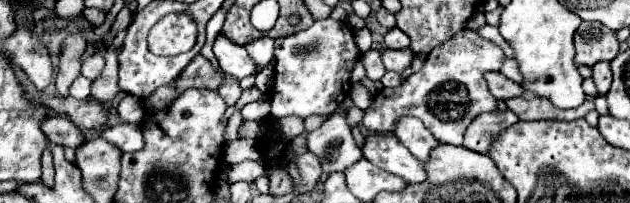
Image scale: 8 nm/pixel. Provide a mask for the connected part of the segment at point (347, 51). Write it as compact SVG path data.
M319 20L309 30L275 40L275 78L271 90L271 116L301 116L333 112L349 92L351 70L359 58L353 30L347 22Z

